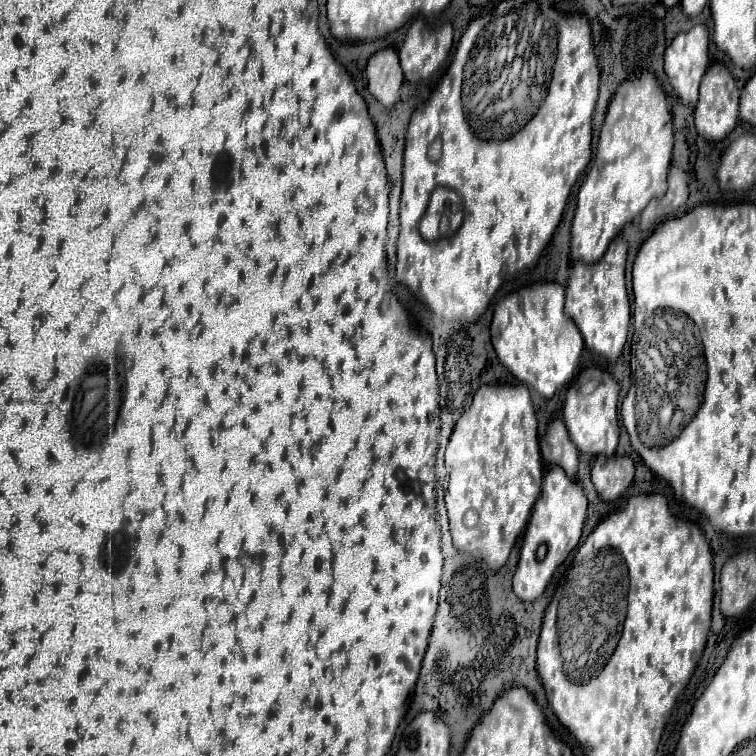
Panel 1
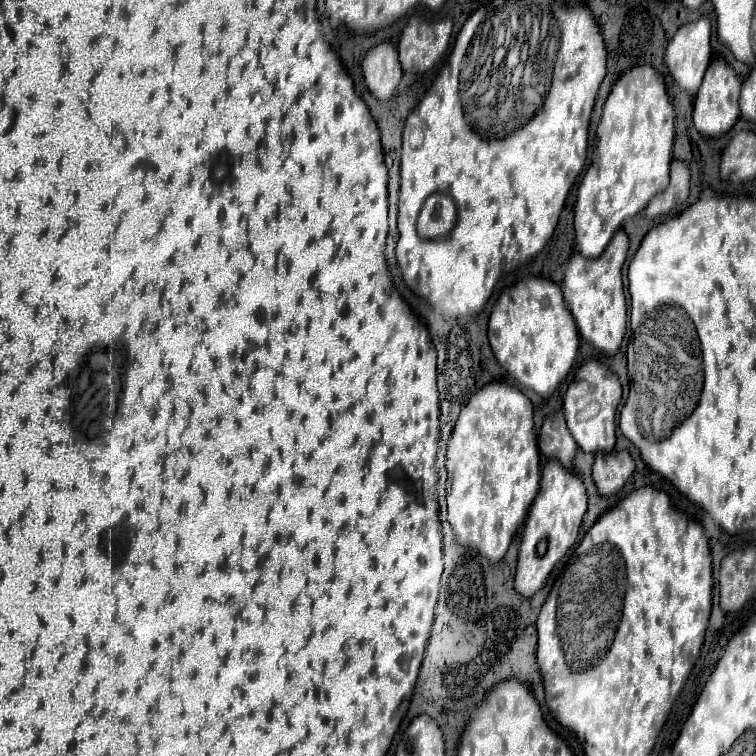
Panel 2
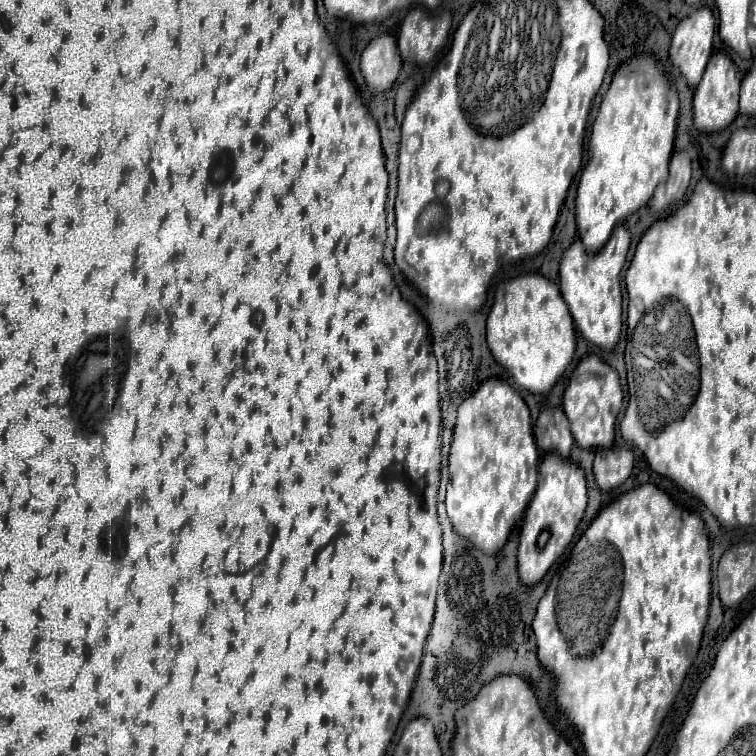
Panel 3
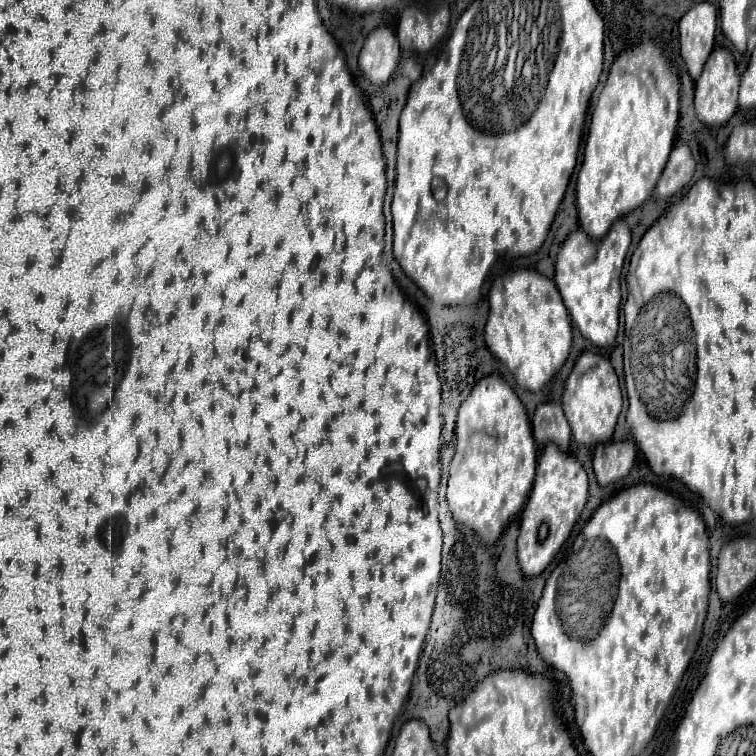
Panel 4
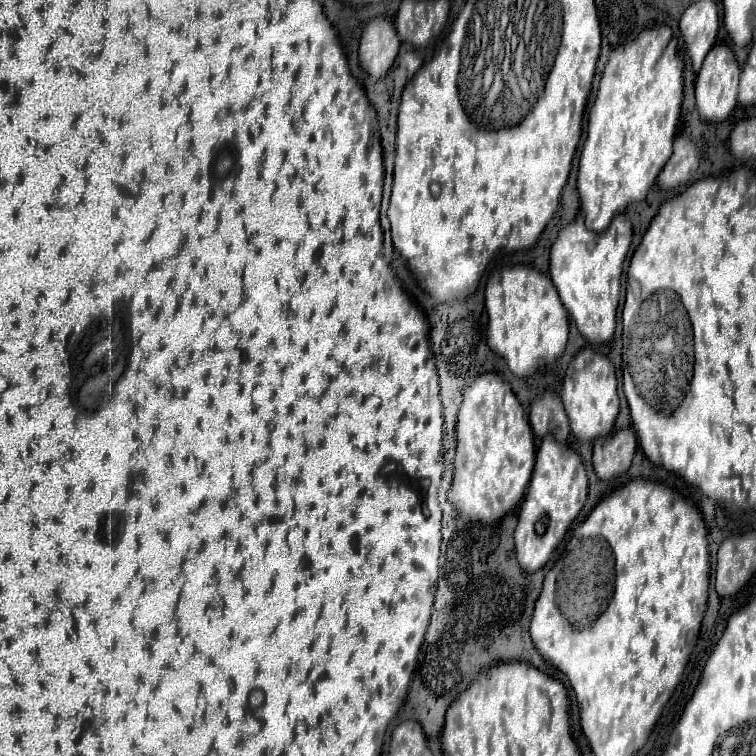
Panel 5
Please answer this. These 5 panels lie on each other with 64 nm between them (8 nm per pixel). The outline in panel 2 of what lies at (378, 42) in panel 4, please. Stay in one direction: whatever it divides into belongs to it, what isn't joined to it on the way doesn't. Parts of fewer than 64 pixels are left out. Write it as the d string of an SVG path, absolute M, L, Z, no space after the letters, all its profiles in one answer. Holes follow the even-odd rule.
M386 40L370 48L362 60L362 72L366 86L378 100L392 98L402 78L396 46Z

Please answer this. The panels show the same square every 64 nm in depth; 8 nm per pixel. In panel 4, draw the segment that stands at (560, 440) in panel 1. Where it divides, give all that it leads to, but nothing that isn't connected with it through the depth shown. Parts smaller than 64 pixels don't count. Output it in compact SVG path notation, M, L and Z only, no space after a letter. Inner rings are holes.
M544 402L536 406L532 416L532 432L538 444L554 442L562 452L570 446L570 426L560 402Z

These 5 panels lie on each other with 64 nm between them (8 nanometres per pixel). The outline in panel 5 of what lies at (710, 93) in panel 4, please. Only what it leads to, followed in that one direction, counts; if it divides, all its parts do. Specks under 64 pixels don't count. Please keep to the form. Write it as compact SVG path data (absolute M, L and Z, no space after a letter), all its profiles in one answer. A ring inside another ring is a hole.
M716 44L712 52L708 52L708 56L704 58L704 64L696 76L696 108L704 120L722 122L730 116L730 112L736 106L738 78L740 78L740 66L736 62L734 52L726 44Z

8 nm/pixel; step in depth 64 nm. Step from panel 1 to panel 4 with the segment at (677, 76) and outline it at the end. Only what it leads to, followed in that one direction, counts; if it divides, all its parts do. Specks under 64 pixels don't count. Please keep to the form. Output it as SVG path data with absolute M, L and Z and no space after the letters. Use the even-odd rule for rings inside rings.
M710 2L694 4L678 22L680 56L684 58L690 76L696 80L712 52L716 34L716 8Z

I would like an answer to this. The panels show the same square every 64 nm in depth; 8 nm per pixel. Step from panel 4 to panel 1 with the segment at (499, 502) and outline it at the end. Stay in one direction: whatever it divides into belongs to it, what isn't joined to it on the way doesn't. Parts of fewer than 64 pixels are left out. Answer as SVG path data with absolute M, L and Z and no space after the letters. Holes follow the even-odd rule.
M492 384L476 390L472 406L456 422L446 448L448 490L445 504L454 546L474 558L482 558L492 570L498 570L506 564L516 538L526 528L532 506L542 488L542 456L536 428L538 422L528 388L524 384Z

